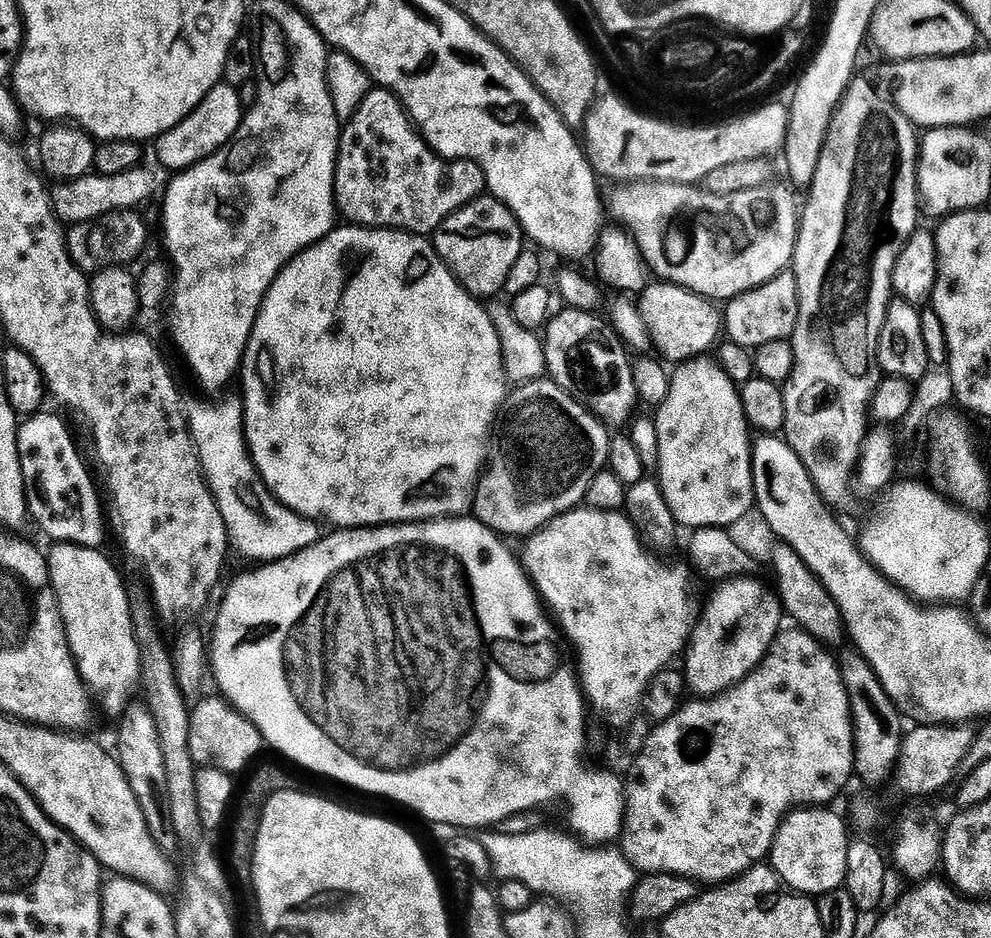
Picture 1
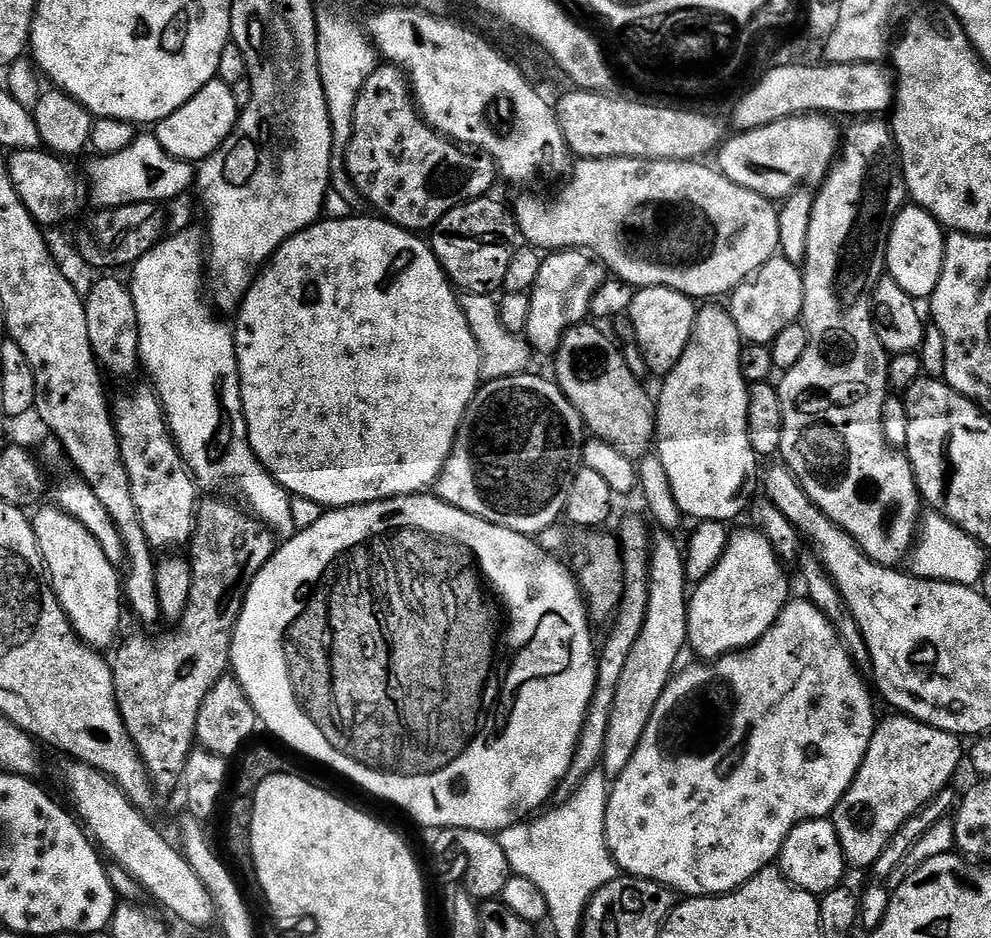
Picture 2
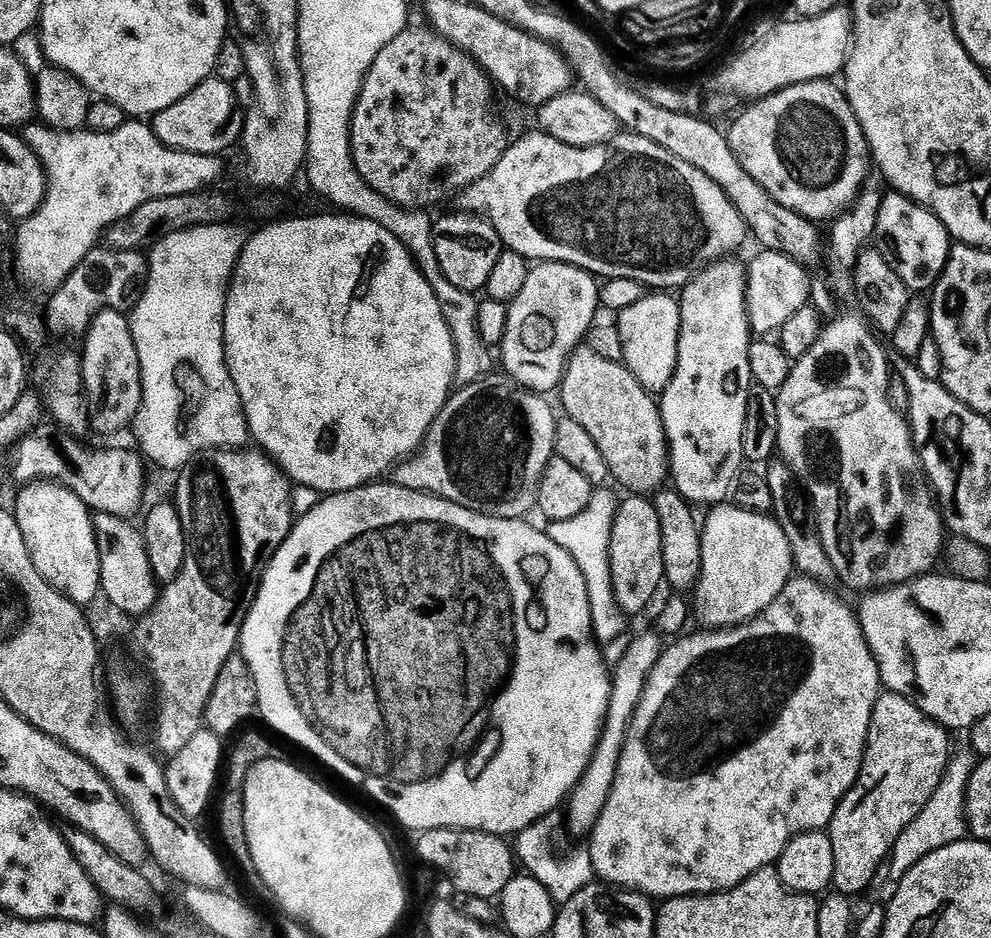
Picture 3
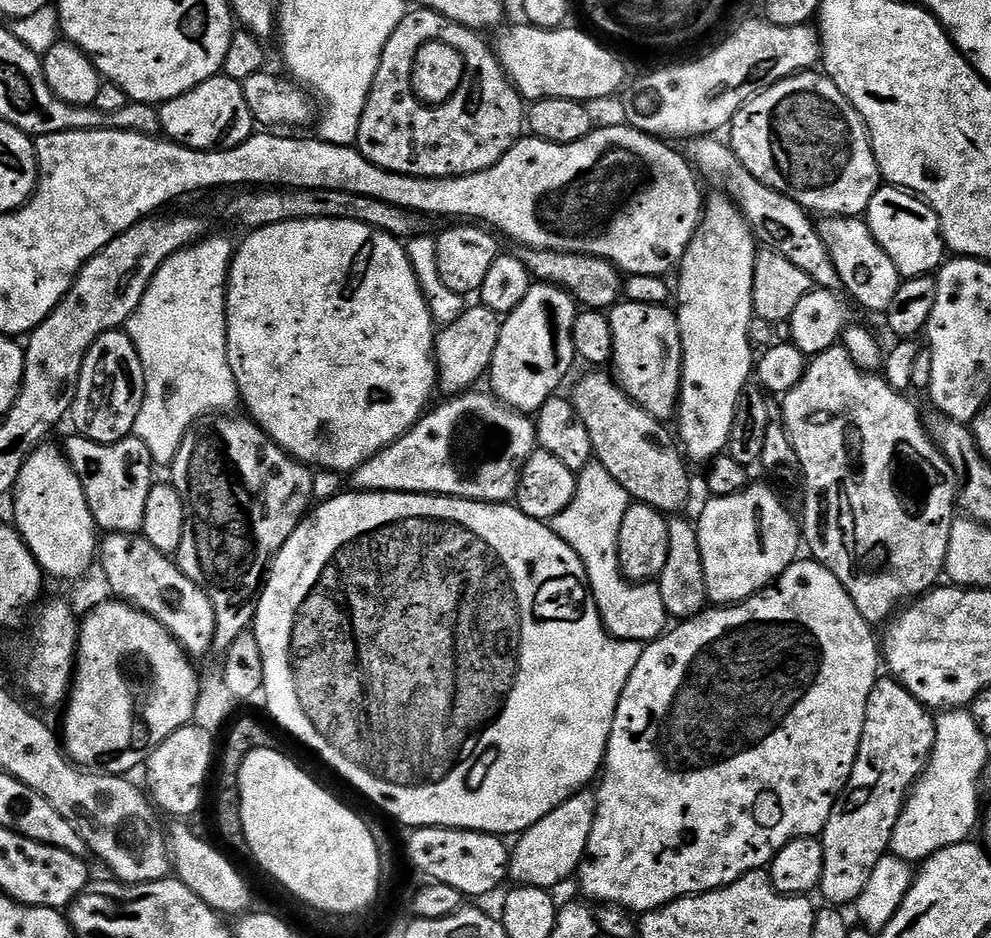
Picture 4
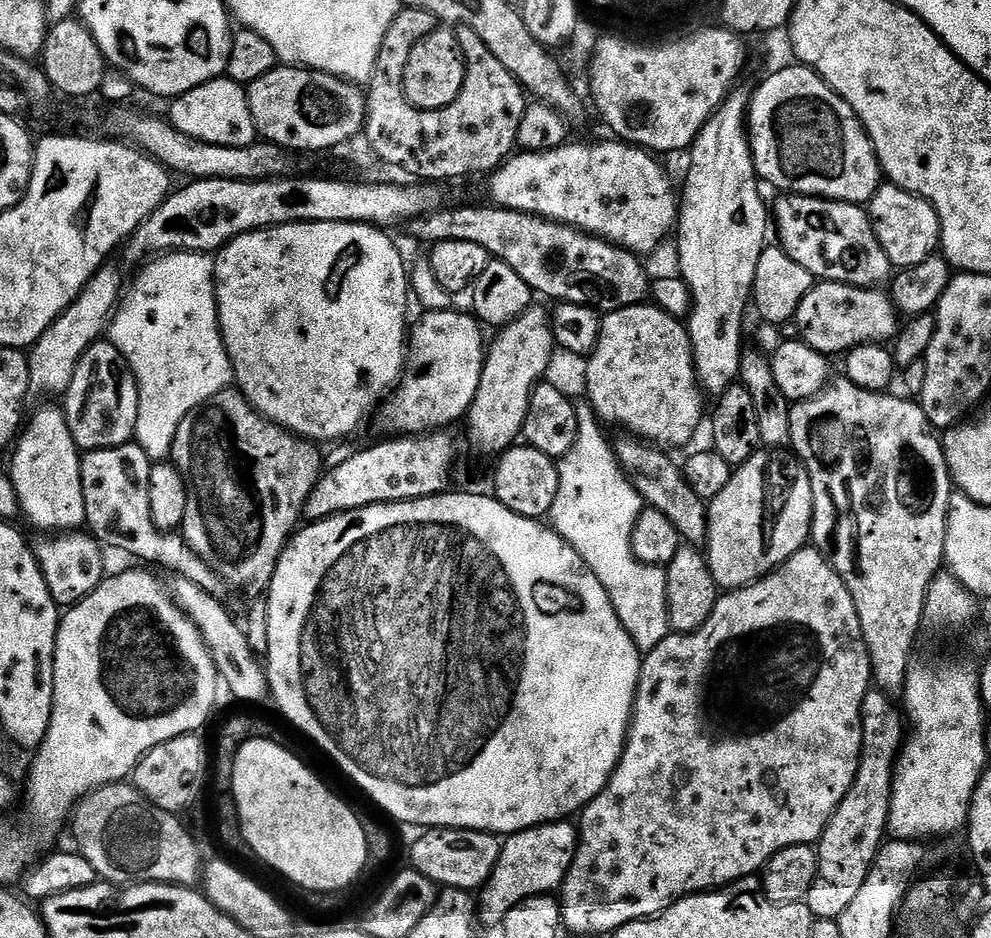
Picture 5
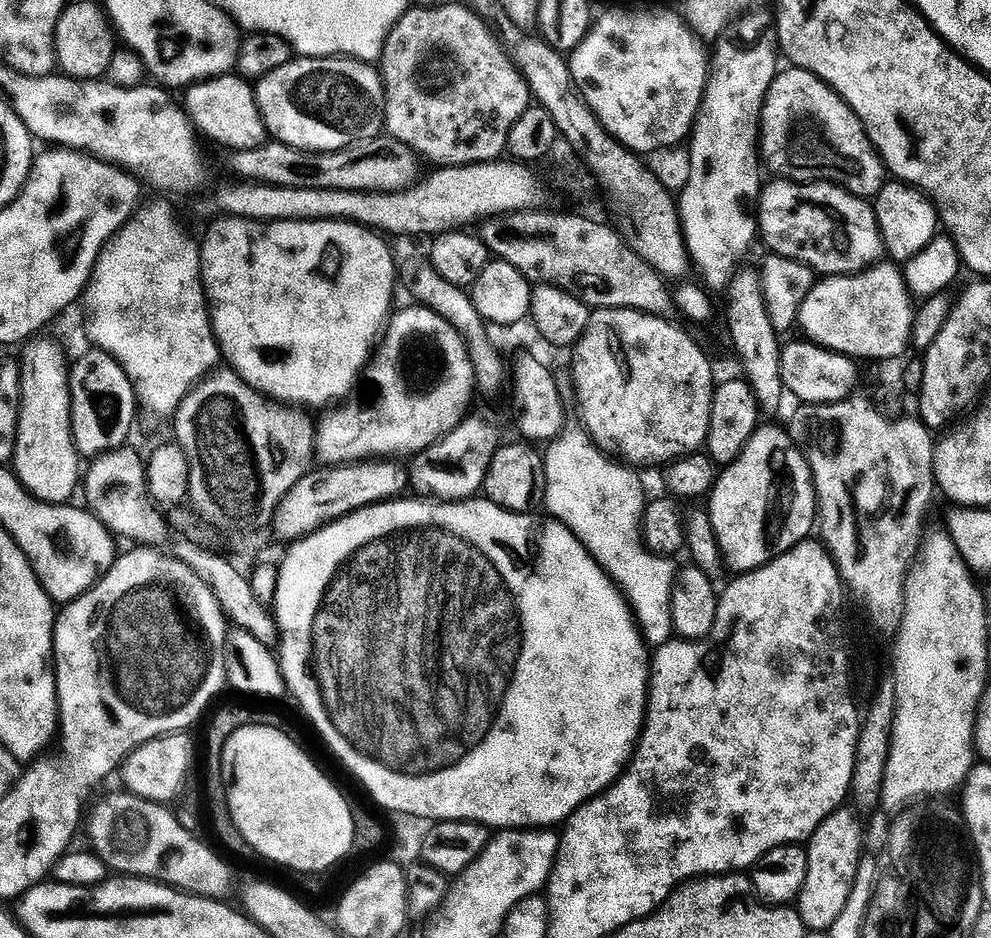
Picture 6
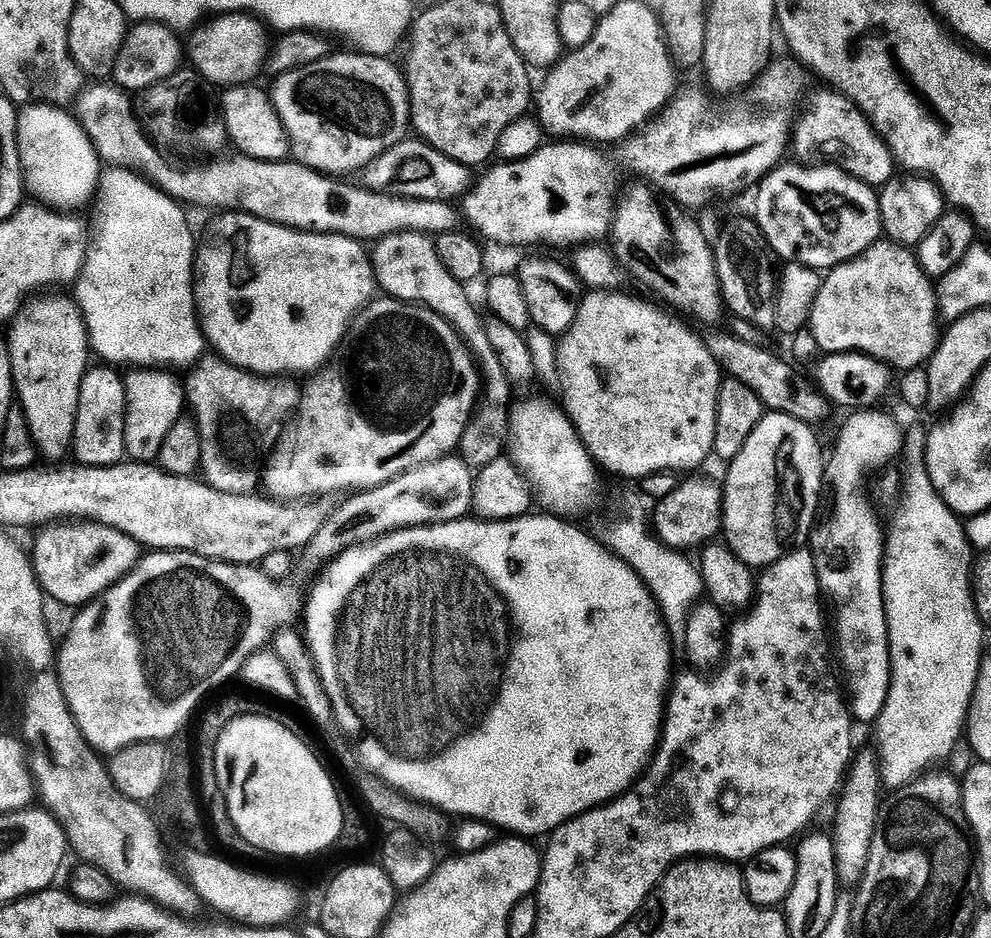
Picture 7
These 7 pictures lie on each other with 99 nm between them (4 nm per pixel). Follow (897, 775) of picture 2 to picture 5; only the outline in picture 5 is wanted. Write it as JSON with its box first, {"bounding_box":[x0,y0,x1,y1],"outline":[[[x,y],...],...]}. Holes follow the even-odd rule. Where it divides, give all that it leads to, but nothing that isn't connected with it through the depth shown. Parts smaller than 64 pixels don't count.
{"bounding_box":[806,690,906,920],"outline":[[[870,690],[864,696],[864,750],[860,769],[856,771],[856,780],[850,790],[836,807],[836,813],[828,819],[816,848],[818,874],[806,901],[816,920],[839,919],[857,897],[885,843],[892,797],[892,773],[906,743],[906,720],[901,709],[892,705],[892,700],[889,693],[879,690]]]}

